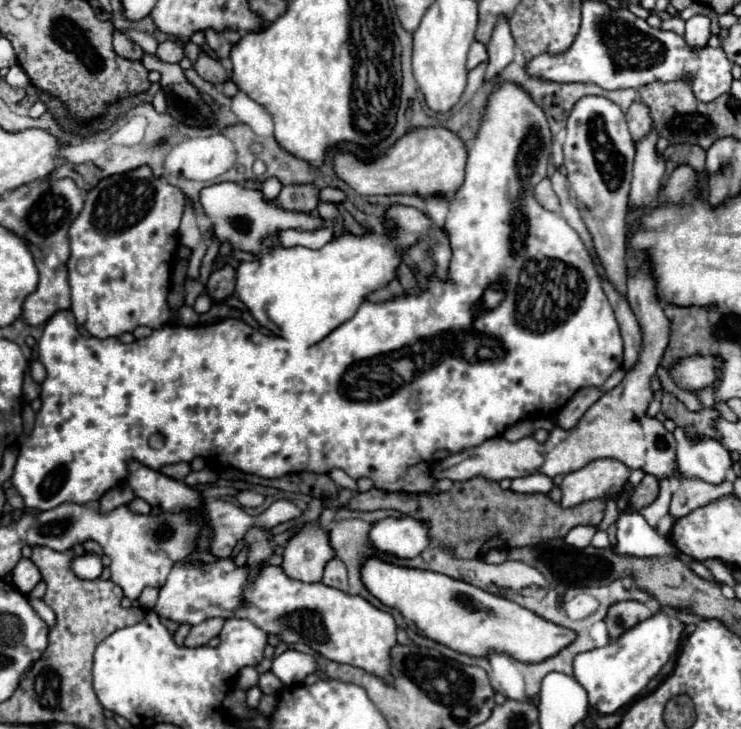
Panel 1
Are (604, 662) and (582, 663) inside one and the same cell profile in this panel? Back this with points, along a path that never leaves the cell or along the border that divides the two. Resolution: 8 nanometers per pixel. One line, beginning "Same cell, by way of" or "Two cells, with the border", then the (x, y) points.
Same cell, by way of (593, 664)

